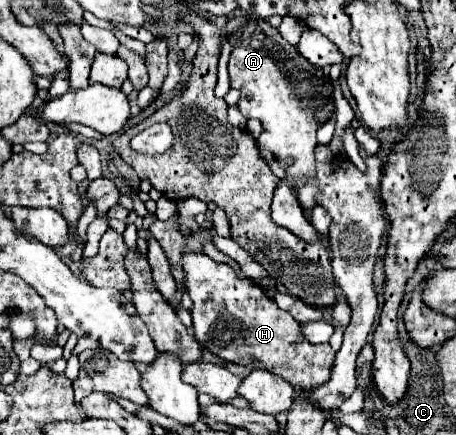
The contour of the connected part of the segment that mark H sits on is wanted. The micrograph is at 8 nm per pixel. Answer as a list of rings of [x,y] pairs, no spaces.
[[[187,251],[181,259],[183,265],[183,285],[193,301],[193,331],[195,339],[207,347],[211,353],[225,361],[237,361],[241,365],[263,361],[267,369],[293,387],[315,389],[329,381],[335,351],[331,345],[311,345],[301,335],[301,325],[291,317],[291,313],[277,307],[263,289],[251,281],[243,281],[237,273],[223,263],[215,263],[203,253]]]

